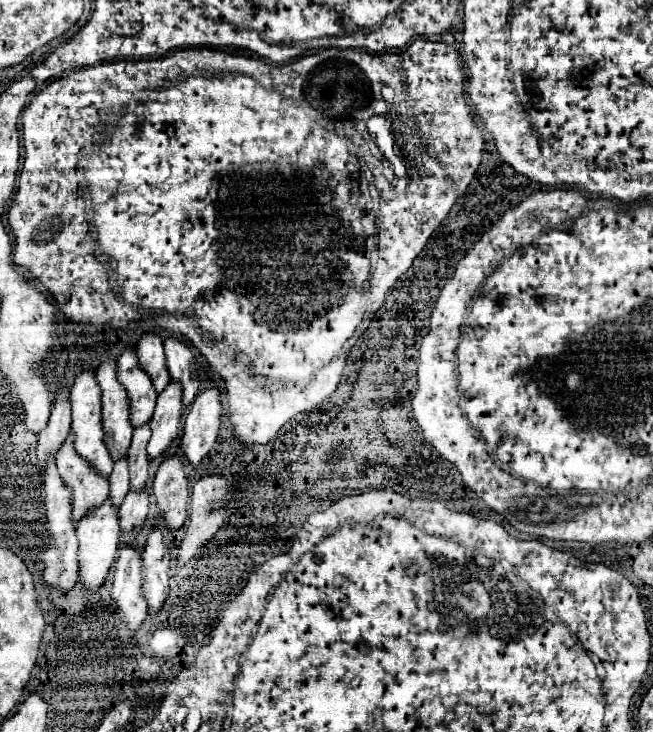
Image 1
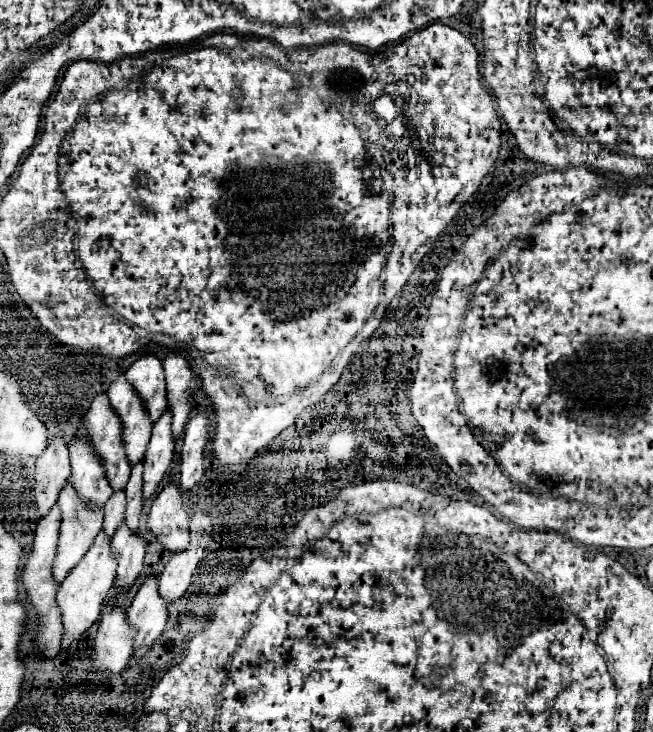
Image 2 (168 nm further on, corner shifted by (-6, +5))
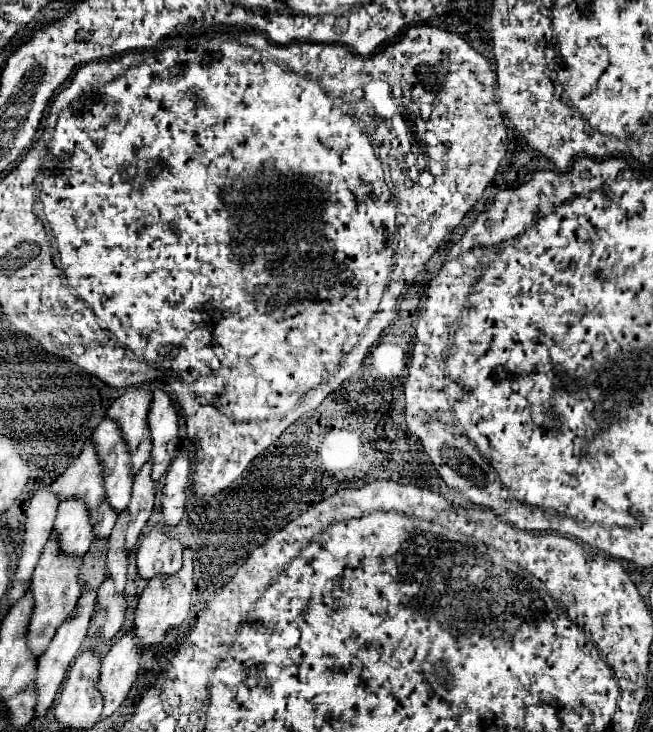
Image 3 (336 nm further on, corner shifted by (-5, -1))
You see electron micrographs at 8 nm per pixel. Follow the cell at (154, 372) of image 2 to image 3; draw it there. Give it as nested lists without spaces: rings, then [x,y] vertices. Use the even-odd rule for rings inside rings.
[[[135,388],[119,396],[107,410],[107,416],[119,422],[123,436],[127,438],[127,446],[131,450],[131,466],[135,472],[143,466],[143,462],[149,460],[151,454],[153,440],[151,430],[147,426],[151,402],[153,394],[149,390]]]

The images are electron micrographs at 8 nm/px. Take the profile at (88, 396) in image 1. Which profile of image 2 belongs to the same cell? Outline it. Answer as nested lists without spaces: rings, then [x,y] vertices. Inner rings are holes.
[[[80,438],[72,440],[68,448],[72,460],[72,474],[68,480],[72,488],[76,490],[80,500],[96,508],[102,508],[106,500],[112,496],[112,488],[104,478],[104,468],[100,464],[100,458],[92,450],[92,446]]]

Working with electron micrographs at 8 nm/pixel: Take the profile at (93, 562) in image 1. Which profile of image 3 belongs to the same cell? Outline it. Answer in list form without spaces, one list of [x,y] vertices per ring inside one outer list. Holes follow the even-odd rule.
[[[83,586],[81,590],[81,596],[79,596],[79,602],[75,606],[75,610],[71,612],[71,616],[67,616],[67,620],[57,628],[55,636],[51,638],[47,650],[43,652],[43,656],[39,658],[39,670],[37,670],[37,706],[35,706],[35,716],[45,716],[47,708],[53,704],[55,696],[57,696],[57,690],[69,670],[69,666],[73,664],[73,660],[77,658],[77,654],[81,652],[81,646],[85,644],[85,638],[87,638],[87,628],[89,628],[89,622],[91,622],[91,616],[95,612],[95,606],[97,606],[97,588],[91,588],[91,586]]]

